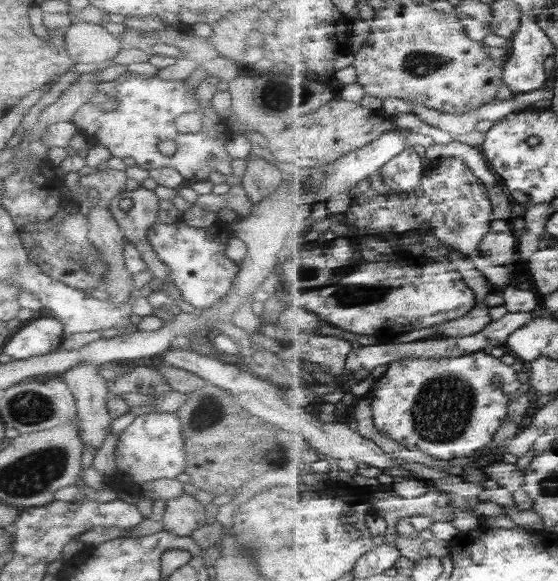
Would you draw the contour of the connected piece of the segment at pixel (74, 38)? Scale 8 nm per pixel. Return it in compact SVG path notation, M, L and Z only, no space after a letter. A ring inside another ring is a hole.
M74 21L63 32L64 49L77 63L110 61L121 48L118 36L112 36L100 24Z

